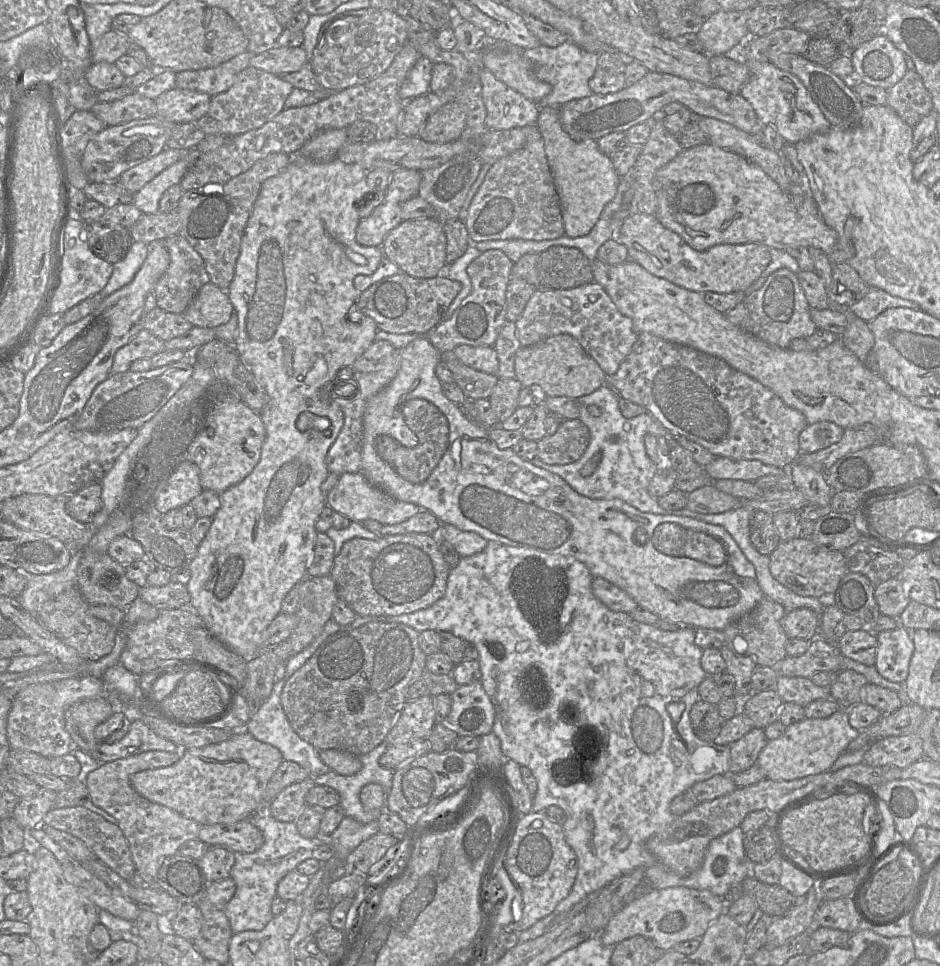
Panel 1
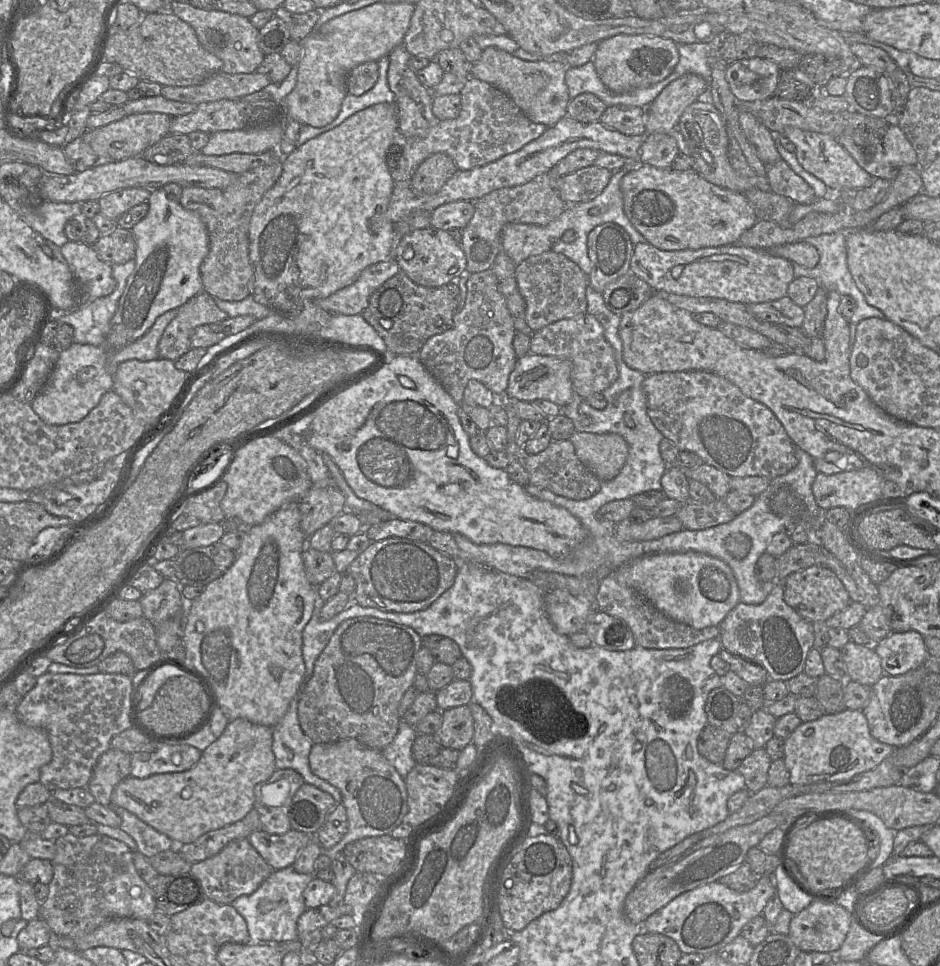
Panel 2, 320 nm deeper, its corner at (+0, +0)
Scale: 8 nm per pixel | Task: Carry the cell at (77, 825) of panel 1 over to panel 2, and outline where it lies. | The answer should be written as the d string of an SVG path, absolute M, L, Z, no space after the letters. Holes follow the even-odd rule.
M69 832L58 838L55 845L55 856L51 860L53 878L48 884L48 896L40 905L40 917L54 934L73 939L88 934L113 919L133 918L149 921L156 910L154 892L138 875L133 861L134 851L125 843L99 833L77 837Z

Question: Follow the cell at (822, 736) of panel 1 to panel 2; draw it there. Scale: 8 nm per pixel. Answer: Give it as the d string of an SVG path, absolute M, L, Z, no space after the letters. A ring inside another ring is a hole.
M845 709L835 714L824 714L817 720L802 722L785 740L783 760L789 772L790 784L809 785L850 779L872 770L890 757L894 751L893 746L881 743L871 735L862 710Z

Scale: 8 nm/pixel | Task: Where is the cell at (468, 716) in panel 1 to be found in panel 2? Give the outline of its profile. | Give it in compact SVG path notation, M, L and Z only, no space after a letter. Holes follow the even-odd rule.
M469 705L442 711L442 724L434 736L440 745L461 751L473 741L474 720Z

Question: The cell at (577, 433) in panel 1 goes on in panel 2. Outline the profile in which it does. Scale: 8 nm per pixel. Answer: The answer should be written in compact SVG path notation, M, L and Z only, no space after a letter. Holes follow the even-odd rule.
M569 439L552 440L542 452L534 455L523 455L523 465L529 474L530 484L568 499L588 499L598 493L601 487L601 481L577 457L574 446Z

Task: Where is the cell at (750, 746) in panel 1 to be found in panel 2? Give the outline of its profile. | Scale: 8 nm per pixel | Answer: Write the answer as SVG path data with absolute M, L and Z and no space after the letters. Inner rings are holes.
M764 748L754 749L738 769L745 781L746 790L752 794L767 786L768 771L772 760Z

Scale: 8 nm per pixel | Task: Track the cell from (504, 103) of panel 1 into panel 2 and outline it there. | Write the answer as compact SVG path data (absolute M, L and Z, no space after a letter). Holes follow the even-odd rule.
M473 76L468 78L460 92L460 97L461 111L457 118L439 121L425 136L405 138L400 166L393 173L394 187L387 209L387 217L394 225L415 210L432 212L446 203L462 200L474 202L494 190L523 185L541 174L548 173L565 156L577 149L596 149L600 152L620 155L626 158L627 162L639 161L640 149L643 144L642 136L627 136L604 126L600 121L582 123L567 115L550 127L534 123L525 116L506 93ZM435 153L445 153L450 156L458 171L437 193L417 194L411 185L412 177L418 166Z

